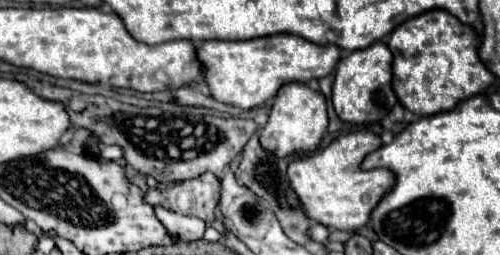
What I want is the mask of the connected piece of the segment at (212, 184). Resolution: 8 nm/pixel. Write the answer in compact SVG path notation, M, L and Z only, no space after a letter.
M203 174L185 182L159 184L159 188L145 194L145 202L151 206L163 206L177 214L197 216L211 224L217 218L219 196L219 180L213 174Z

